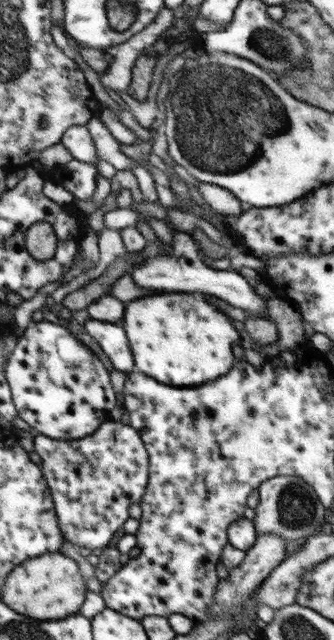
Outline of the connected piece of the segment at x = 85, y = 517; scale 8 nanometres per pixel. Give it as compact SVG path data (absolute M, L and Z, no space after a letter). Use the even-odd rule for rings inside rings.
M107 420L99 426L99 429L96 432L92 433L92 435L83 437L82 439L48 439L48 437L44 437L44 435L38 434L34 438L34 443L34 451L40 456L40 459L42 460L40 469L42 471L42 475L44 475L44 479L46 479L46 483L48 483L52 499L54 499L54 509L56 511L56 517L58 517L59 524L58 528L60 529L61 534L64 535L64 540L70 541L76 546L87 547L91 550L106 548L108 543L114 539L114 534L118 533L118 531L120 531L120 528L123 527L123 524L126 522L126 520L130 518L130 515L128 515L128 509L130 505L133 503L139 503L146 491L146 486L149 478L149 456L140 433L138 433L138 431L130 425L124 425L121 422Z

